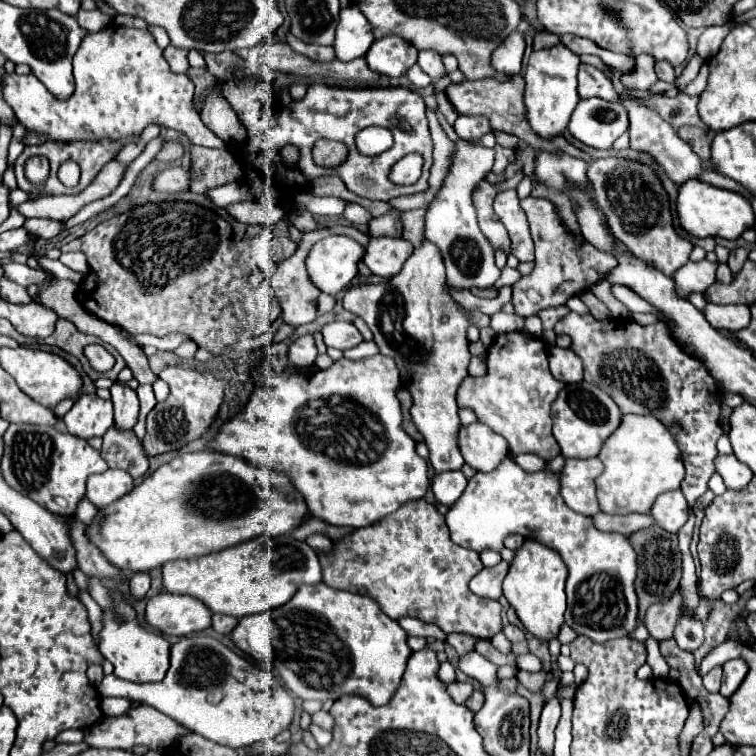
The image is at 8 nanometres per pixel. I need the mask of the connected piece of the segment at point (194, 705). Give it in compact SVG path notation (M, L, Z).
M203 635L183 637L175 645L171 645L171 667L161 683L155 683L149 689L141 689L141 685L127 683L115 675L105 675L97 689L103 697L127 697L133 701L143 701L155 707L157 711L169 715L189 731L233 749L247 747L257 741L273 741L276 737L279 742L279 733L288 729L289 723L293 721L293 697L287 693L285 687L281 687L281 683L269 671L251 665L247 659L227 649L217 639Z

